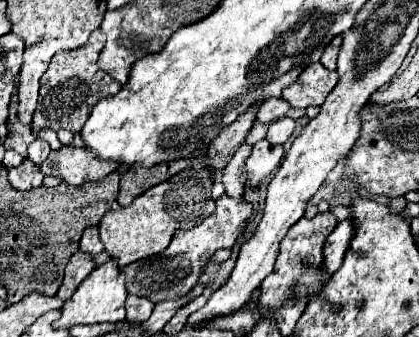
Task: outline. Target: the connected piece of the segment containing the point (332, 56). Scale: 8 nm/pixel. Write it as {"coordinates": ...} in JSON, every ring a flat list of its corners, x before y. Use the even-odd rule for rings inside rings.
{"coordinates":[[337,35,337,37,333,39,333,43,329,43,329,47,325,47,325,55,321,55,321,63,323,63,327,69,331,69,331,71,337,67,337,53,339,53,341,41,343,41,343,37]]}

